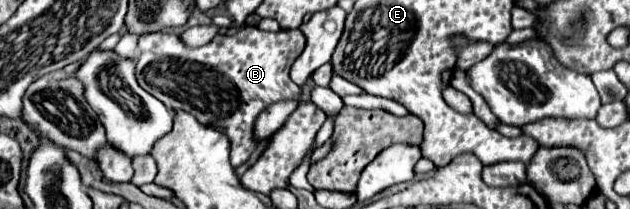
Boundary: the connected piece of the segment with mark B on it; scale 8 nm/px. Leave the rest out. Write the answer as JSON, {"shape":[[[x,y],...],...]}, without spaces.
{"shape":[[[244,26],[236,34],[218,34],[208,44],[200,48],[186,48],[176,34],[166,32],[148,32],[140,34],[138,38],[138,62],[136,62],[136,78],[138,84],[148,92],[154,94],[162,104],[172,110],[186,110],[194,114],[202,124],[214,126],[226,132],[232,144],[230,162],[234,168],[248,162],[252,152],[258,146],[254,136],[256,118],[270,106],[280,100],[294,100],[302,96],[298,84],[290,80],[290,66],[304,50],[304,34],[300,30],[278,30],[266,32],[258,26]]]}

